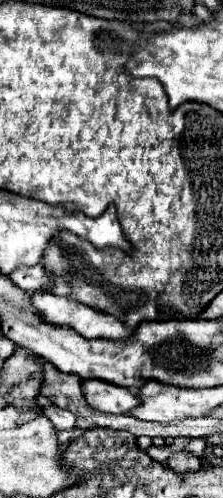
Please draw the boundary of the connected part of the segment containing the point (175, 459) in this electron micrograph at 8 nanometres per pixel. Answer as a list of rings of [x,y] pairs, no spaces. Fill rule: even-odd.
[[[178,452],[178,454],[174,454],[174,456],[168,458],[168,466],[172,468],[174,474],[182,476],[182,474],[186,474],[186,472],[198,472],[198,470],[200,470],[198,460],[200,460],[200,458],[194,456],[194,454]]]

